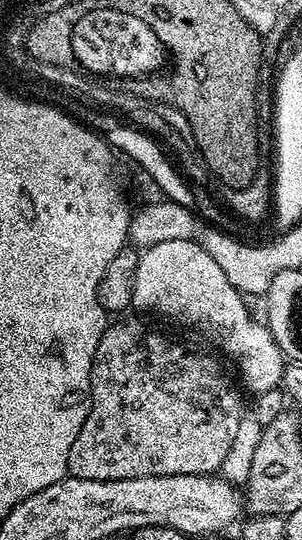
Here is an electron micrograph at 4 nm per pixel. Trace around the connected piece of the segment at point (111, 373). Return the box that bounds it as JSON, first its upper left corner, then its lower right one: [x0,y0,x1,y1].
[67,318,243,480]

